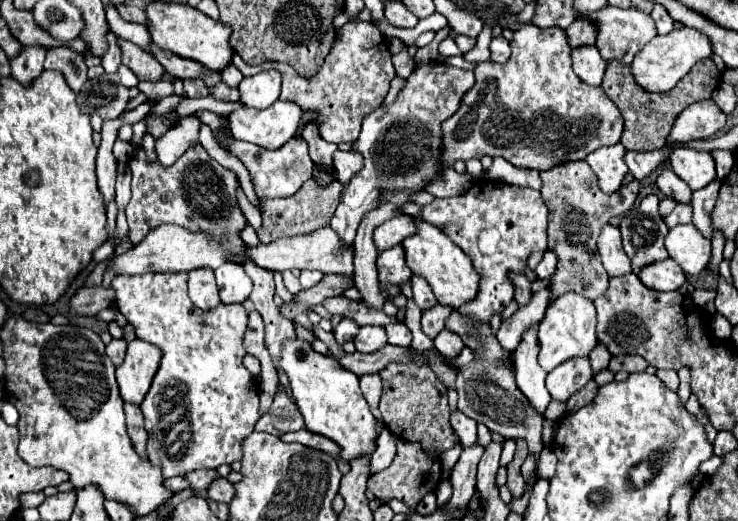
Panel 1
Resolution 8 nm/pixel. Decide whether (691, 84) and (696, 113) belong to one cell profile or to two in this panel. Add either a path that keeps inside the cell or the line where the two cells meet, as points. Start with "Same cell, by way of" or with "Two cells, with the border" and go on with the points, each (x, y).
Two cells, with the border (666, 147), (665, 144), (676, 117), (686, 107), (692, 105), (692, 103), (711, 98)

